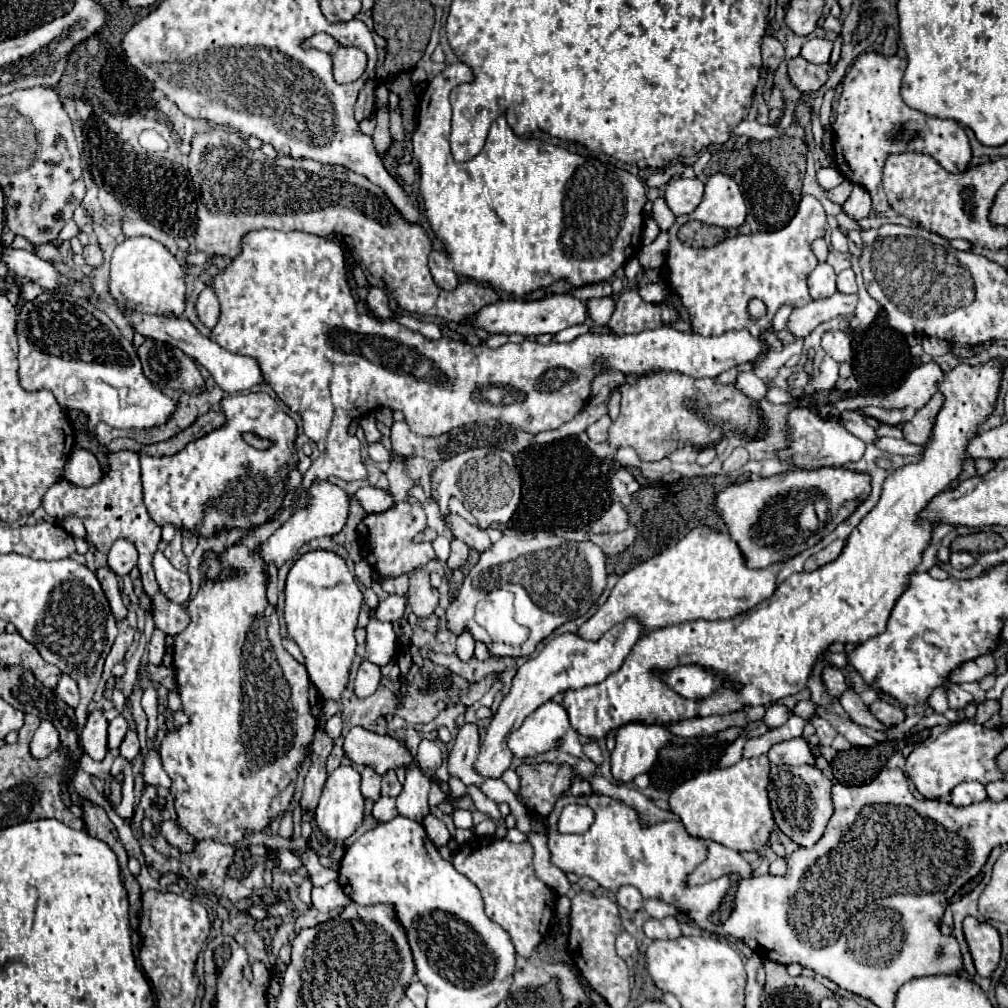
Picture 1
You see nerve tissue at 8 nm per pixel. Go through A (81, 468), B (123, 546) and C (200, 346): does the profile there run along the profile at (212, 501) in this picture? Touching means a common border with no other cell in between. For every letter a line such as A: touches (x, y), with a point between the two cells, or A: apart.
A: apart
B: apart
C: touches (237, 392)

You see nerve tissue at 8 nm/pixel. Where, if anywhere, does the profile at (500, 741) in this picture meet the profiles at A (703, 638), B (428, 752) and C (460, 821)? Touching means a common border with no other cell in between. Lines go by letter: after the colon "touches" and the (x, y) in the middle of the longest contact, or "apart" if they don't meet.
A: touches (610, 673)
B: apart
C: apart

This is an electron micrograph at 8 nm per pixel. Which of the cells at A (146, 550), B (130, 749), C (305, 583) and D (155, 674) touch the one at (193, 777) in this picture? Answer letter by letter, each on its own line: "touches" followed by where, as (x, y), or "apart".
A: touches (187, 624)
B: apart
C: touches (312, 681)
D: touches (174, 679)

